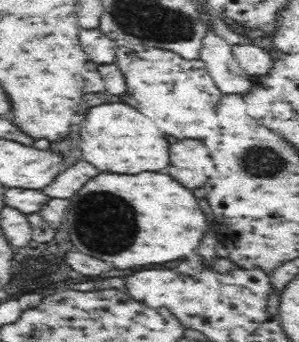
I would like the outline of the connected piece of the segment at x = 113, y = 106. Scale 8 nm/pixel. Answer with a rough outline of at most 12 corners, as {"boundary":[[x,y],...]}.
{"boundary":[[123,103],[79,123],[81,159],[137,173],[167,163],[167,141]]}

